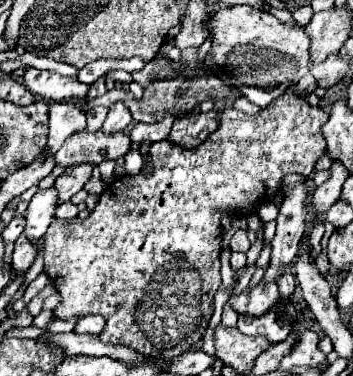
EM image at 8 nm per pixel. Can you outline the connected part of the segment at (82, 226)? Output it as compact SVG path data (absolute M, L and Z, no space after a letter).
M307 73L257 115L247 115L233 107L221 109L217 111L217 117L221 117L217 133L193 149L173 145L167 140L151 143L148 155L153 157L155 167L149 177L139 173L113 179L99 195L91 215L83 221L77 217L53 217L47 233L33 245L41 251L45 273L61 295L61 303L53 311L55 317L69 321L101 315L107 321L105 329L99 333L103 343L127 345L141 355L153 355L157 359L177 357L197 343L213 315L213 295L221 283L221 215L257 213L261 203L273 201L287 173L309 173L307 169L313 169L317 159L325 153L321 127L329 115L319 107L311 107L303 97L315 89L317 81Z

